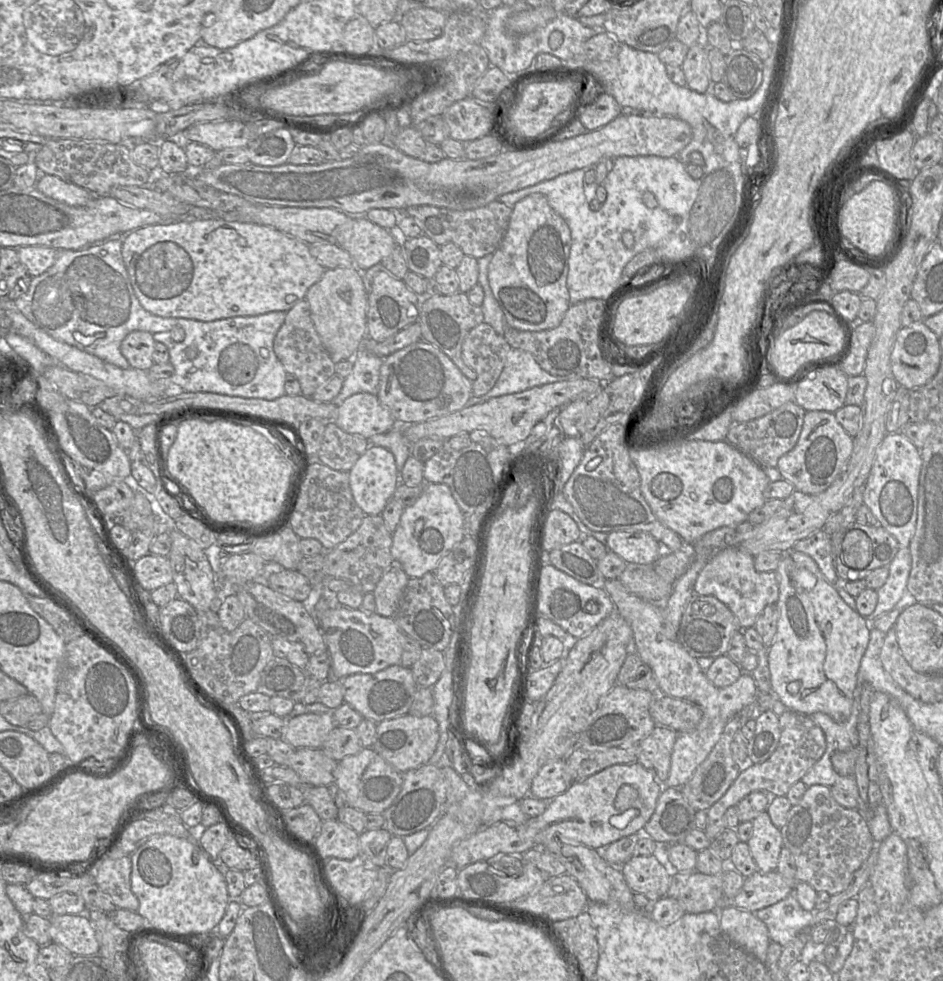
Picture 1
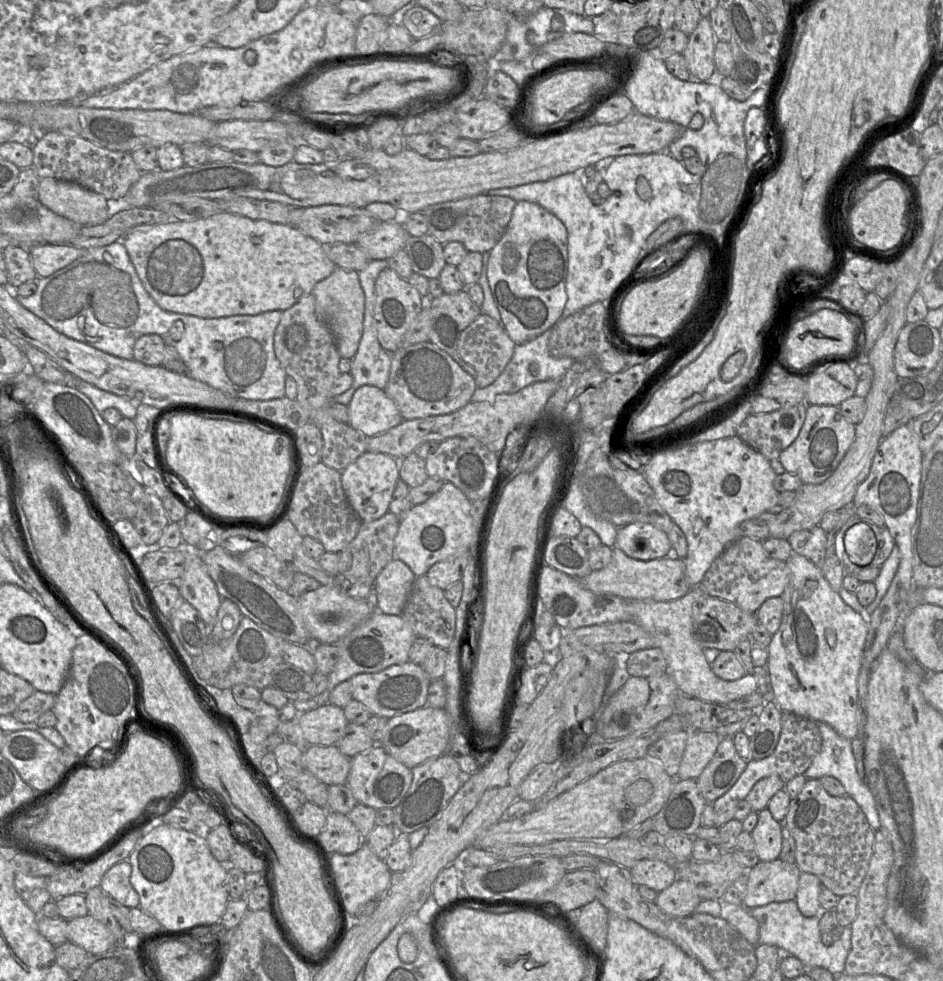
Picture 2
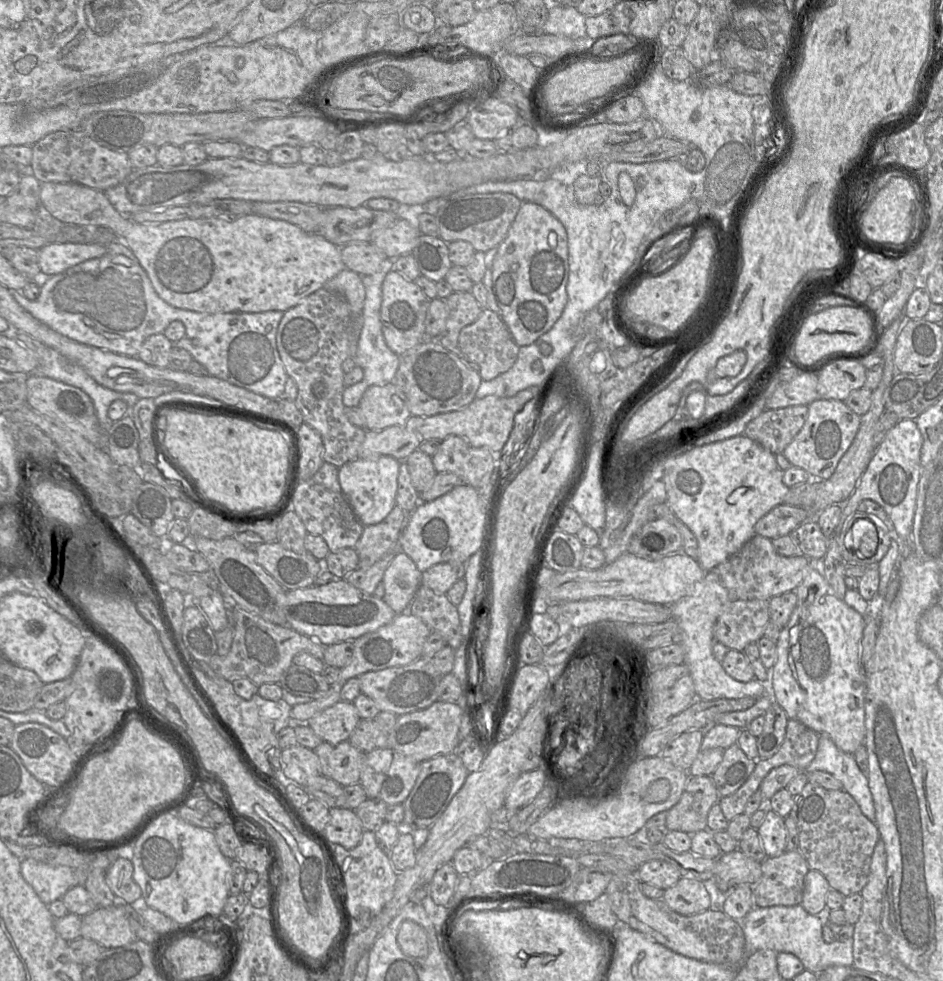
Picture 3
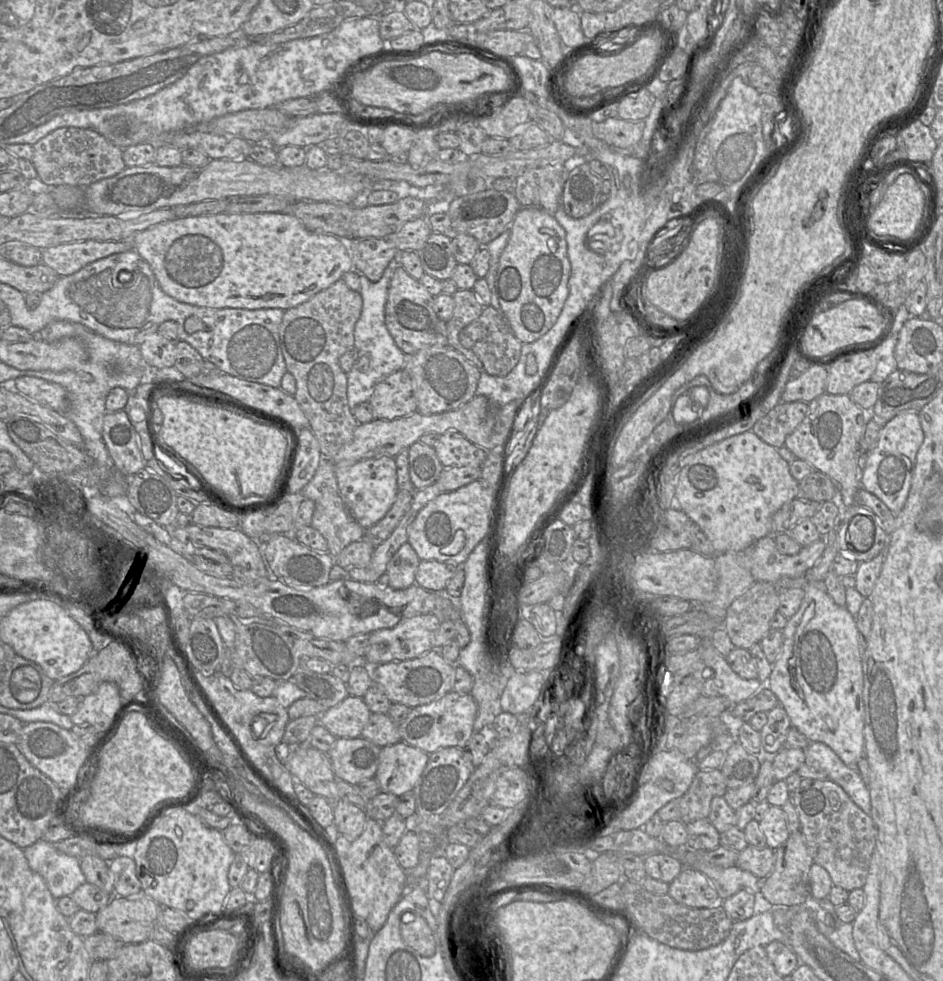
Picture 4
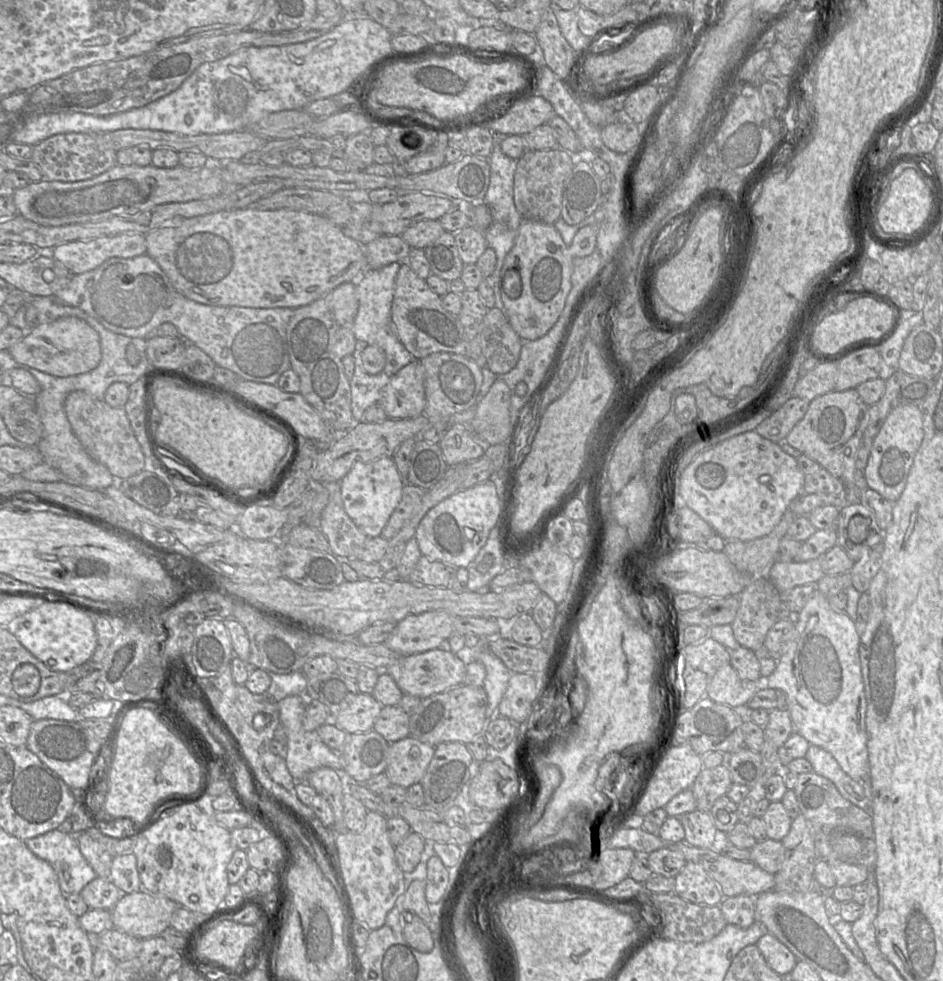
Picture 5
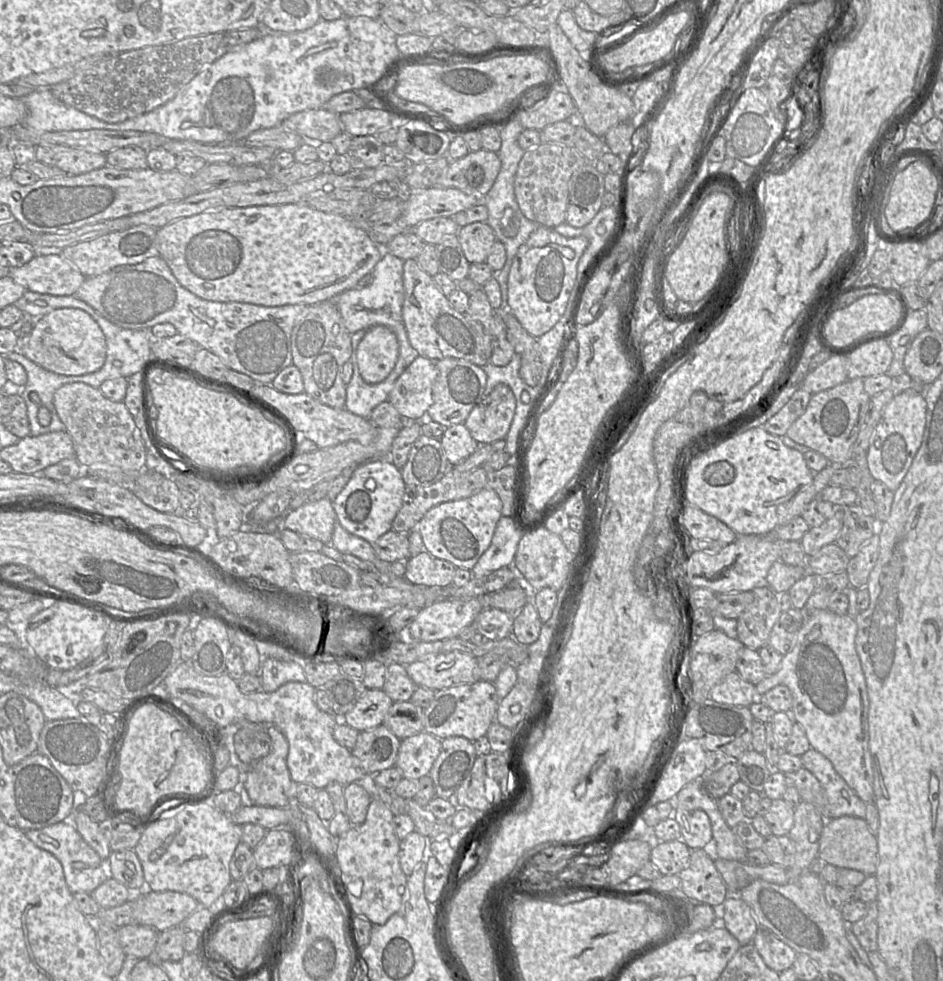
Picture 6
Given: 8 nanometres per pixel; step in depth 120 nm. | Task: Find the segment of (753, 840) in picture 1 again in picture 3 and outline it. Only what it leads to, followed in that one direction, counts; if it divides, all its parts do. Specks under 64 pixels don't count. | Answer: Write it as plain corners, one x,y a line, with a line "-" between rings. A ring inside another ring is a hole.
769,809
757,829
767,857
779,856
786,851
787,829
784,818

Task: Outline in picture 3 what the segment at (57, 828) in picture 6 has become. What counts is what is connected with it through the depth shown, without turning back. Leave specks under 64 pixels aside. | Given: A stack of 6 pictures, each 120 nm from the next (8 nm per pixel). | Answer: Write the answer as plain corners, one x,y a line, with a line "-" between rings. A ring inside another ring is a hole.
34,859
21,861
21,874
40,900
49,905
76,885
76,871
68,866
52,866

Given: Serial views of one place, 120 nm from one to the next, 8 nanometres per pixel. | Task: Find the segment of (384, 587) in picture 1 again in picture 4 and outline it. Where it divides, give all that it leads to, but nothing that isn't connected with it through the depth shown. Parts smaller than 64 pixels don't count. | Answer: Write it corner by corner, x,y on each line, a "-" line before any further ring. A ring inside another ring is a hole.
408,542
404,543
387,564
389,586
403,590
415,584
415,573
419,563
420,559
412,546

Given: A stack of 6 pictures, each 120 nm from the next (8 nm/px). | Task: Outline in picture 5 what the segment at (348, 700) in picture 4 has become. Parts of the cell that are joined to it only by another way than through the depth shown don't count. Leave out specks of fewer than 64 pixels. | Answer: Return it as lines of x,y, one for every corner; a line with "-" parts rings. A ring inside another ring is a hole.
359,693
349,706
335,717
335,725
349,734
372,730
383,706
371,695

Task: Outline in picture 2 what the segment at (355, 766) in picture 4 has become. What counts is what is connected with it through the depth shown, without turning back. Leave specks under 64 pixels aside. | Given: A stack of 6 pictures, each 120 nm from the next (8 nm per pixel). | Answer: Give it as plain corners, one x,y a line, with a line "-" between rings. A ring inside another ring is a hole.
336,745
306,746
303,750
303,768
327,786
345,784
351,758
341,753

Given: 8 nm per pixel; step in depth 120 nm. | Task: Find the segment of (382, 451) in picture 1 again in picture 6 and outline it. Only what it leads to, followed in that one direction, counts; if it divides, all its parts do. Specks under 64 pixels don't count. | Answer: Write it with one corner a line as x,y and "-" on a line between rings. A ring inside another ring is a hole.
389,457
366,461
356,467
348,483
333,500
337,521
349,533
374,543
392,529
392,522
403,503
405,488
401,469

